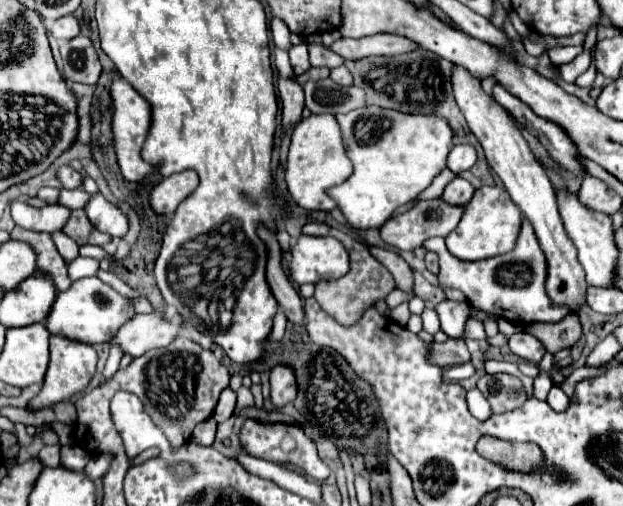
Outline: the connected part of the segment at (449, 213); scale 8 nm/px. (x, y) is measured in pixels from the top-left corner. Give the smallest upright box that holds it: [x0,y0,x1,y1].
[381,198,463,250]

